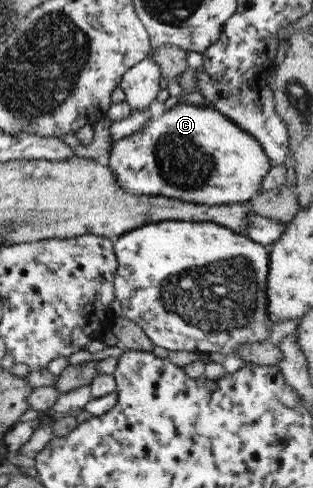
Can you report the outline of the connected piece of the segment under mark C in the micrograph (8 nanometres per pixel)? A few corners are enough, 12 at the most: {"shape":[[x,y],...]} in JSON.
{"shape":[[212,106],[114,142],[130,194],[246,203],[272,167]]}

